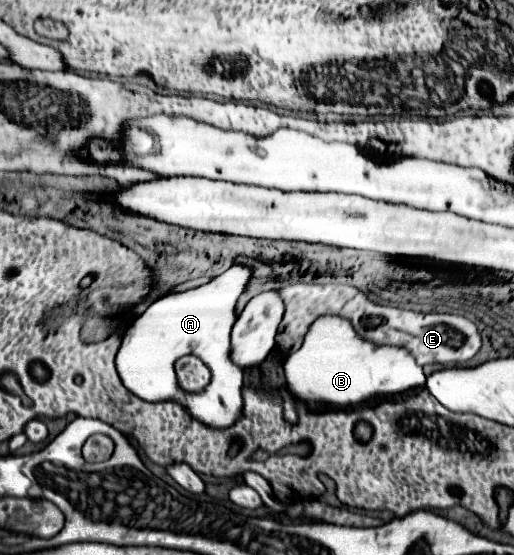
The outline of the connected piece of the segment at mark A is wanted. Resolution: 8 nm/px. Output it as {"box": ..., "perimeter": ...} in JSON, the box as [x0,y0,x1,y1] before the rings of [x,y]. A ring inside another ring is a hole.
{"box":[116,264,252,428],"perimeter":[[[242,264],[214,278],[212,282],[194,290],[170,292],[156,298],[134,322],[128,326],[122,346],[116,354],[116,368],[124,386],[132,394],[148,402],[176,400],[200,422],[214,428],[232,426],[242,414],[242,368],[230,358],[230,332],[236,322],[234,306],[244,292],[252,272]],[[184,356],[198,356],[212,370],[212,384],[198,394],[184,392],[176,384],[174,362]]]}

